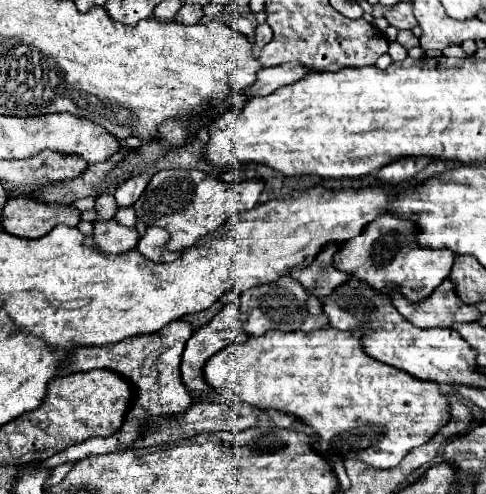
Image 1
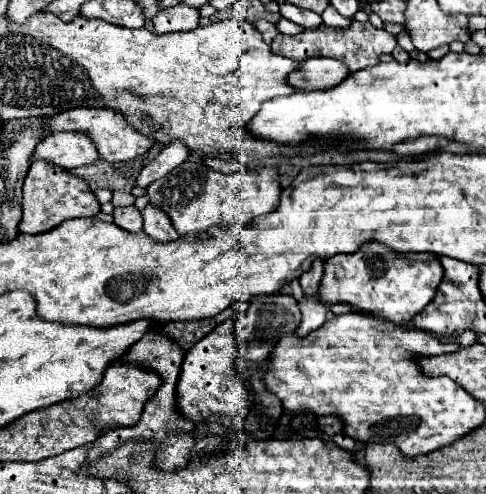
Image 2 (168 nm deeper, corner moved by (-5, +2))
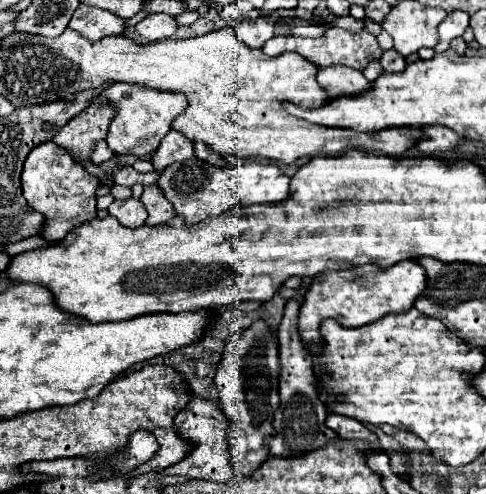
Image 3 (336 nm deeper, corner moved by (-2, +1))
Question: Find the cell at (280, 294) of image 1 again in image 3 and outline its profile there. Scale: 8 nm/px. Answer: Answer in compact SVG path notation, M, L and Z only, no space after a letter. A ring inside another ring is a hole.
M258 320L248 330L244 330L242 340L234 334L228 340L224 358L216 372L216 388L220 394L220 408L228 416L232 424L238 426L238 436L230 442L230 464L236 476L246 478L258 470L262 462L268 458L268 448L264 440L268 434L272 436L272 420L278 408L278 340L276 334L270 332L268 324ZM222 400L228 406L222 406Z

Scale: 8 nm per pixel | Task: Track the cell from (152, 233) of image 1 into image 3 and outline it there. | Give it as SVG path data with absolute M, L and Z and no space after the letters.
M158 184L152 186L144 186L144 194L140 198L148 210L148 226L158 226L158 224L166 224L170 218L176 216L172 204L166 200L166 196L162 194L162 190L158 188Z

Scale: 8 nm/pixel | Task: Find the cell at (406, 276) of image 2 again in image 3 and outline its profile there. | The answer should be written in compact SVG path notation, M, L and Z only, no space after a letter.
M414 260L398 262L386 270L378 270L374 266L362 270L362 266L356 266L350 270L324 272L312 280L304 296L304 304L300 306L300 318L298 318L298 334L306 350L312 356L316 356L320 354L324 344L324 338L318 334L318 326L322 320L334 318L338 324L346 328L358 328L376 322L386 314L410 310L414 300L422 294L422 288L426 288L426 274L424 268Z

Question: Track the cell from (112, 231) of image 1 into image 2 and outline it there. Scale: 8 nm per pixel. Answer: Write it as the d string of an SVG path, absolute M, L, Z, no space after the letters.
M131 205L131 207L115 207L113 211L115 225L129 231L129 233L141 233L143 231L143 217L141 213Z

